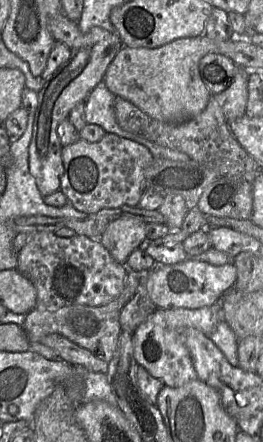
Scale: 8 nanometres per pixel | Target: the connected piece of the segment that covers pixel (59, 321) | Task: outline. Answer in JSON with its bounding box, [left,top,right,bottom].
[22,270,148,368]

